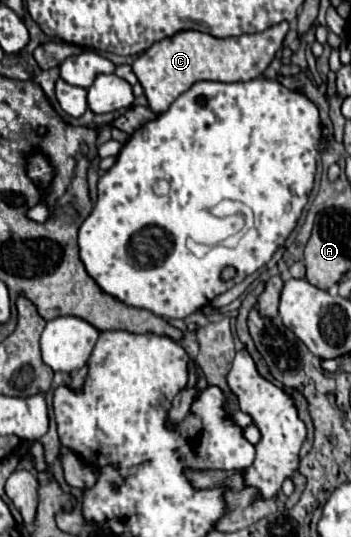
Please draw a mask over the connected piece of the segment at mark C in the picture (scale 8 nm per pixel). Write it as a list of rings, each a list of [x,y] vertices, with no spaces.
[[[280,22],[258,34],[242,34],[230,38],[214,38],[212,34],[184,30],[174,38],[164,38],[156,42],[150,50],[142,52],[132,70],[138,76],[138,82],[144,88],[148,104],[152,112],[162,114],[170,108],[170,104],[186,92],[194,82],[214,80],[214,82],[244,82],[262,76],[262,72],[272,62],[276,50],[282,46],[282,40],[288,32],[288,22]]]

